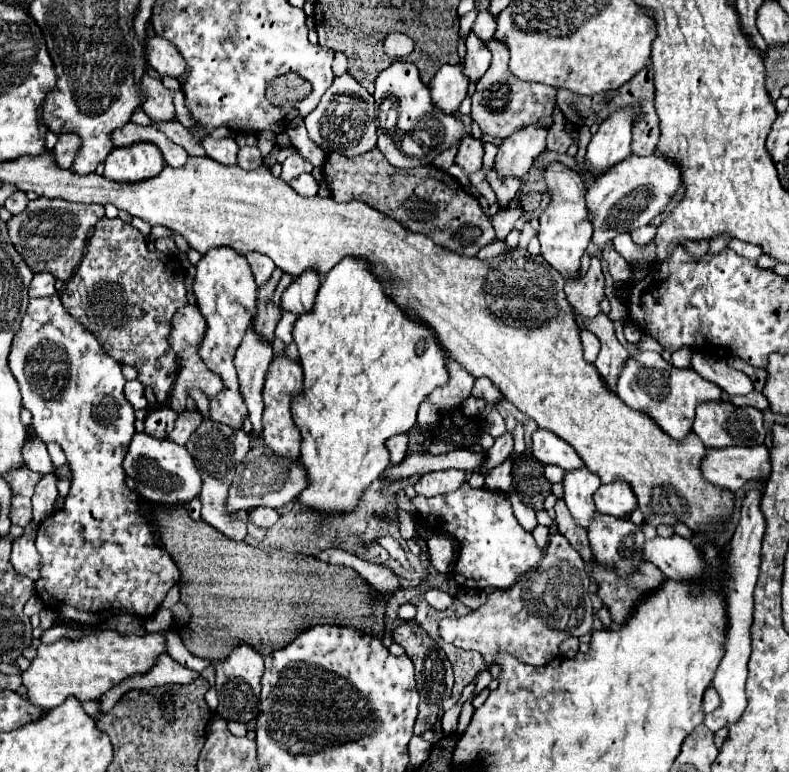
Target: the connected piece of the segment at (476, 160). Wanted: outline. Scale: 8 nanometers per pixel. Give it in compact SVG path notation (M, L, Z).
M465 137L459 145L459 153L455 157L455 163L465 169L467 173L475 173L481 169L481 159L483 159L483 145L481 141L473 137Z

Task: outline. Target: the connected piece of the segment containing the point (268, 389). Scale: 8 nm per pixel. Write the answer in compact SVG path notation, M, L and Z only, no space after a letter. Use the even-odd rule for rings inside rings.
M285 353L273 355L269 369L267 369L267 381L263 387L263 399L265 399L265 413L263 413L263 443L271 447L279 455L287 455L291 459L299 459L299 447L301 447L301 435L297 425L291 419L291 399L301 393L301 367L297 361L287 357Z

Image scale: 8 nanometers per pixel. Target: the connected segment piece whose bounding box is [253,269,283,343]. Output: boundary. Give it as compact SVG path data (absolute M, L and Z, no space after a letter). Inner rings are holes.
M275 269L275 275L271 279L271 283L265 283L263 287L259 287L259 297L257 297L257 313L253 317L253 331L257 333L257 337L261 337L263 341L271 343L273 341L273 331L277 327L277 321L281 319L281 311L279 307L275 307L271 303L273 291L281 279L281 271Z

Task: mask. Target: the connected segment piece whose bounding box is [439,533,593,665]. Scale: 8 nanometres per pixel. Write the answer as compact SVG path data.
M559 533L551 535L547 549L545 549L545 565L535 567L527 573L523 573L511 587L507 589L495 589L487 595L487 603L479 607L477 611L471 611L465 617L447 617L439 623L441 637L461 649L475 649L483 655L485 663L493 663L493 655L503 651L515 655L519 661L527 665L545 665L547 661L555 659L559 655L559 645L567 637L581 637L591 633L593 629L593 609L589 599L589 573L587 565L581 559L581 555L567 543L567 539Z

